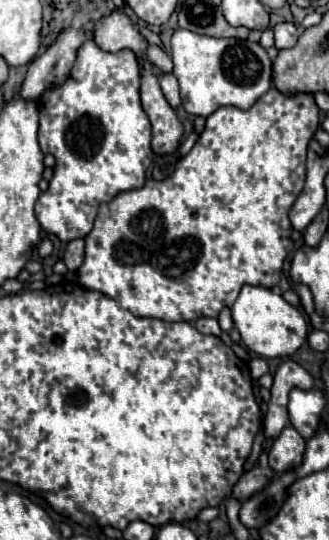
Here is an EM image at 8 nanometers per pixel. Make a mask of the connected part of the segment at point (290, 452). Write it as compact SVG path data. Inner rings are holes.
M286 426L280 436L274 440L270 452L268 452L268 464L276 474L282 474L284 470L298 466L302 462L302 454L304 454L304 438L292 428Z

